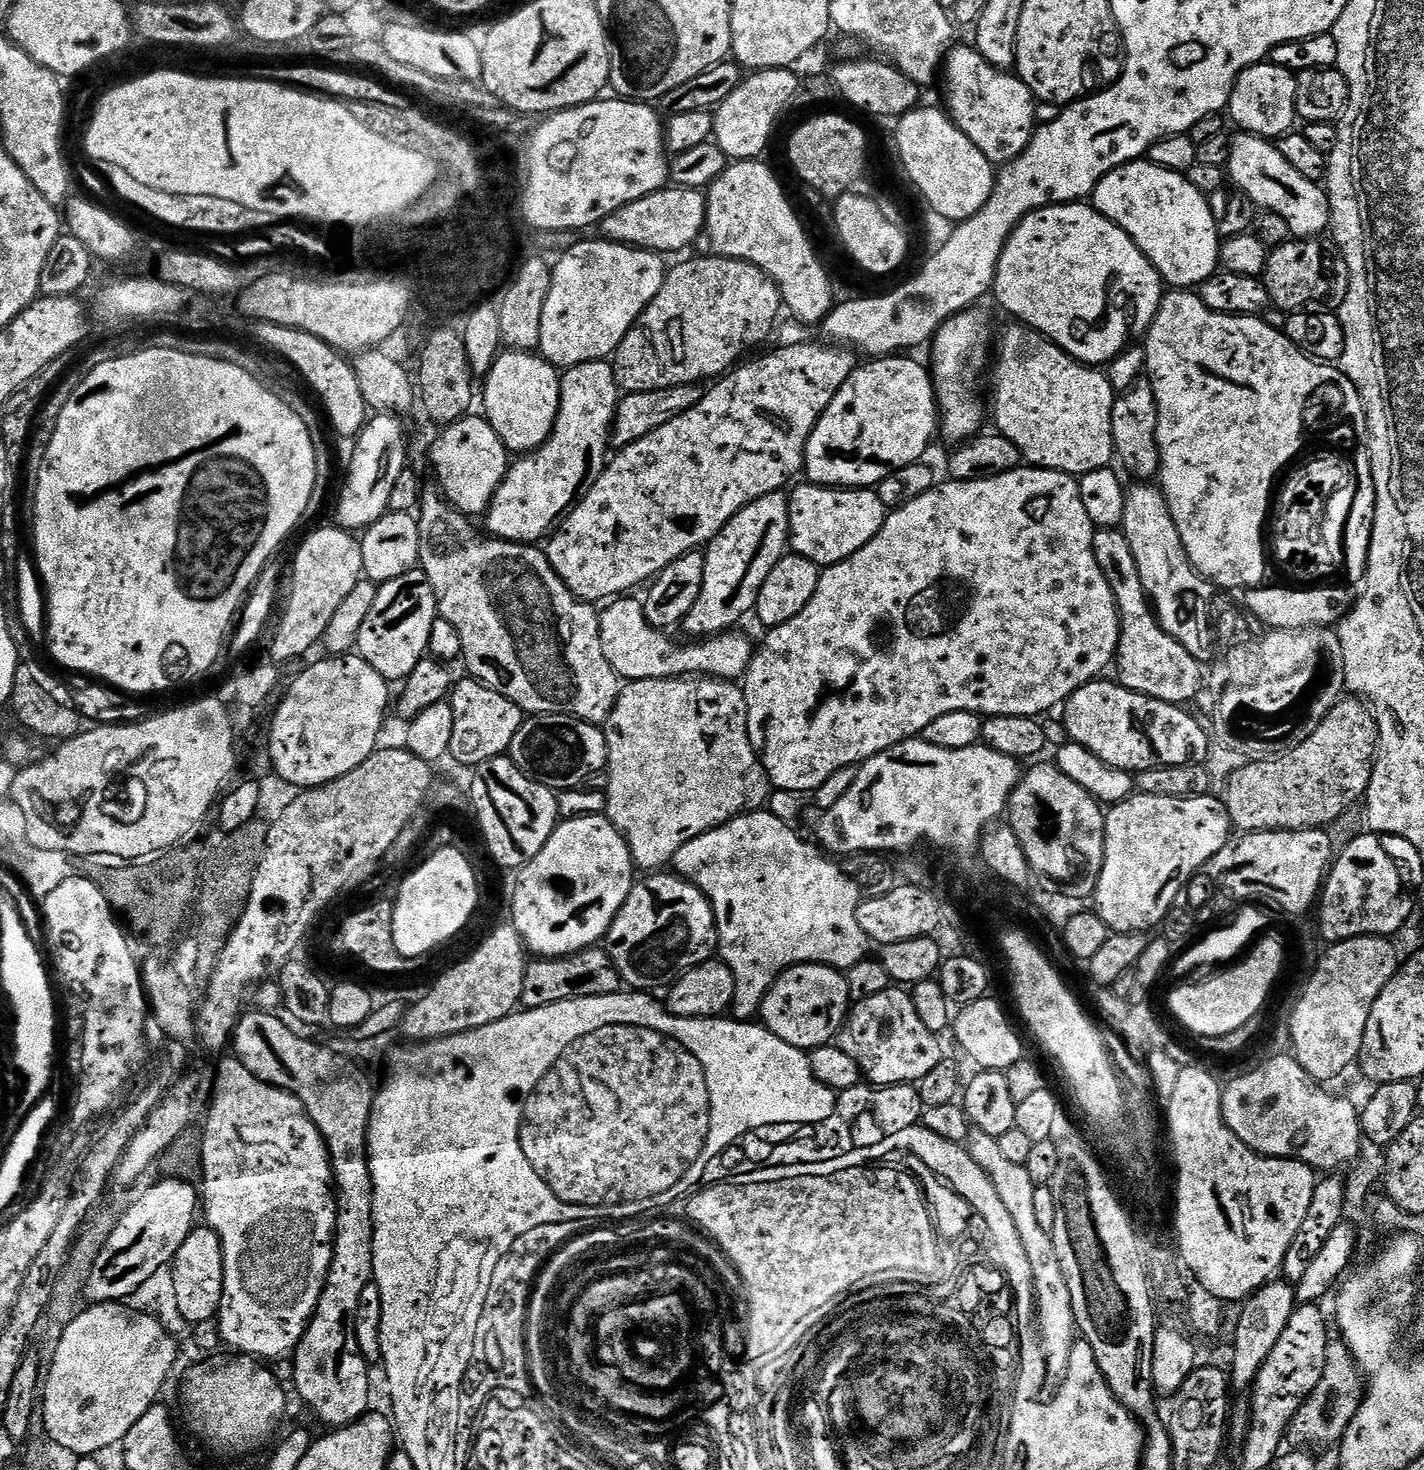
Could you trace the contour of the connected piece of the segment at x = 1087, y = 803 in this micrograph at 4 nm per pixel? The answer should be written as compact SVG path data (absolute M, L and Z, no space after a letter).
M1055 763L1035 764L1021 775L1008 800L1007 823L1014 830L1031 871L1049 889L1087 901L1095 897L1104 865L1105 809L1078 782L1066 778Z

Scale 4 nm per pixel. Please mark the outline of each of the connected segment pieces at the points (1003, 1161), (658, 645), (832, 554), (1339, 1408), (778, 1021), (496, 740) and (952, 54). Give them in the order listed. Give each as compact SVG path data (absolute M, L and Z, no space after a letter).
M972 1130L967 1138L968 1153L978 1162L982 1170L990 1178L998 1198L1006 1210L1010 1210L1010 1218L1014 1222L1014 1235L1022 1238L1022 1250L1026 1250L1026 1258L1030 1258L1030 1270L1034 1270L1034 1286L1036 1287L1036 1308L1042 1308L1042 1302L1070 1302L1070 1289L1066 1286L1066 1278L1062 1278L1062 1262L1058 1262L1058 1254L1054 1250L1052 1234L1042 1230L1034 1211L1034 1194L1037 1185L1033 1184L1030 1174L1022 1164L1010 1162L1002 1155L997 1137Z
M616 598L607 605L608 609L603 609L600 612L600 637L602 638L602 654L606 654L606 662L610 662L610 666L613 670L620 676L621 681L631 682L634 680L674 680L677 678L715 678L717 680L730 680L733 682L739 681L743 677L744 673L748 670L748 663L752 661L754 655L754 644L751 644L744 636L739 636L739 631L729 630L721 635L713 636L711 638L701 639L699 642L688 642L688 644L683 648L680 644L675 644L671 640L669 633L667 631L661 630L653 626L653 624L644 617L644 606L639 599L628 600L632 598Z
M797 483L788 496L788 543L795 555L810 558L810 562L821 566L837 564L862 550L882 530L886 509L875 490L824 488L821 484L803 483Z
M1332 1342L1328 1346L1326 1370L1322 1370L1322 1382L1314 1386L1314 1390L1306 1398L1306 1402L1294 1414L1288 1427L1286 1444L1292 1450L1315 1450L1339 1445L1346 1434L1350 1422L1354 1422L1354 1414L1362 1406L1366 1395L1366 1380L1360 1365L1352 1358L1347 1344Z
M795 964L794 967L786 969L773 982L771 990L764 996L758 1013L759 1019L769 1032L782 1038L782 1042L788 1042L790 1046L805 1050L820 1048L824 1044L833 1043L834 1040L834 1028L832 1032L832 984L828 980L816 980L812 984L812 972L814 972L814 968L810 964Z
M471 678L463 679L455 681L450 693L450 703L454 710L454 738L450 738L448 756L451 759L456 759L460 764L475 766L495 756L505 755L511 749L514 742L514 734L518 734L518 730L524 725L526 714L517 704L510 702L510 698L506 698L502 694L490 690L485 684L480 683L480 681Z
M956 46L948 52L942 65L942 80L943 76L944 96L948 99L948 105L946 105L948 115L962 130L962 134L966 134L966 138L970 138L970 142L974 142L974 146L978 146L978 150L986 154L986 158L992 165L1009 164L1011 160L1022 154L1022 150L1026 150L1033 134L1033 129L1028 128L1028 120L1029 124L1035 121L1036 104L1032 91L1021 82L1019 76L1011 71L990 66L990 62L986 62L986 58L982 58L982 54L972 46L968 48Z

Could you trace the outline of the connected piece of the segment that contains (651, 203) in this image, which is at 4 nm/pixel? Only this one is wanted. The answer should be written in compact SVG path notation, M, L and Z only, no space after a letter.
M665 186L638 202L630 202L598 225L601 237L615 244L629 244L632 248L645 248L647 252L680 252L695 242L706 228L708 201L703 191L694 188Z

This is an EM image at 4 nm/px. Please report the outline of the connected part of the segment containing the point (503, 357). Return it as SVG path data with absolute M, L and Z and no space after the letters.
M504 350L483 377L484 409L489 426L512 454L531 454L548 441L560 409L561 373L543 356Z

